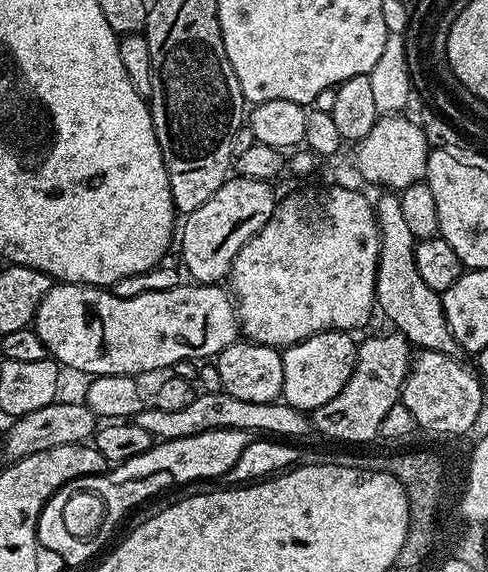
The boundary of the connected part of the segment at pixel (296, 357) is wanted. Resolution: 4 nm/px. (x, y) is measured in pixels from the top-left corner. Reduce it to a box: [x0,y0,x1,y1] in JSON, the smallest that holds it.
[281,332,358,414]

